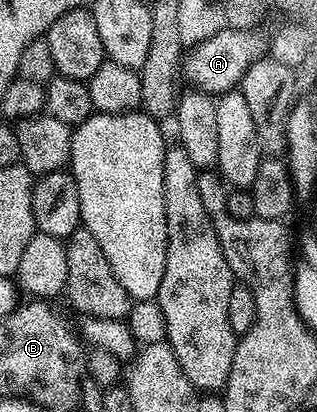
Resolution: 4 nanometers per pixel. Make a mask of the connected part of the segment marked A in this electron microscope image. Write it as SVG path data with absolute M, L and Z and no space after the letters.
M223 29L208 37L202 43L195 43L185 52L180 63L180 71L191 88L217 97L226 91L235 90L241 84L244 73L257 59L263 58L271 50L271 36L262 29L231 31Z

